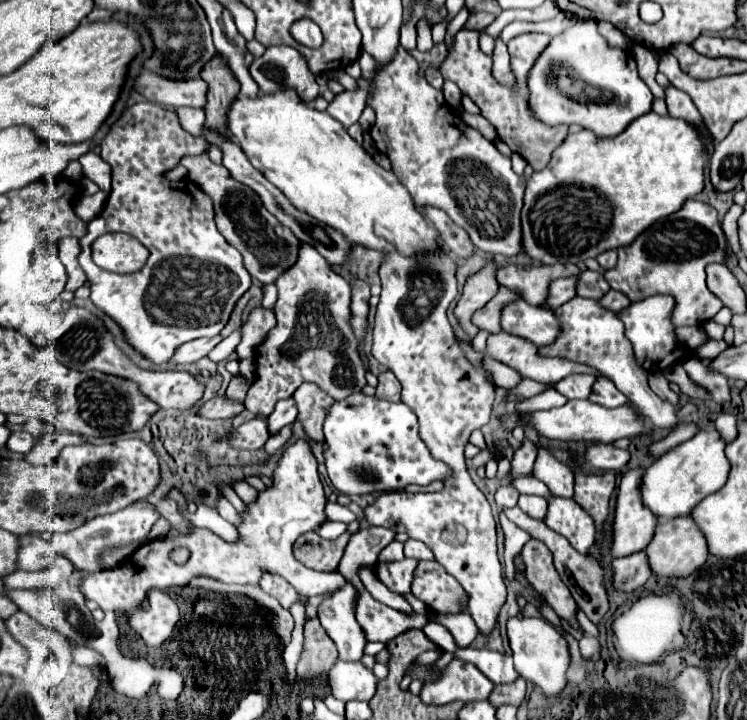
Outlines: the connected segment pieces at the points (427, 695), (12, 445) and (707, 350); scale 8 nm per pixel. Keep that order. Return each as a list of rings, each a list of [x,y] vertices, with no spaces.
[[[452,660],[438,682],[424,686],[420,692],[420,700],[424,704],[450,704],[456,700],[486,700],[492,692],[494,684],[472,664],[464,664],[460,660]]]
[[[12,432],[8,442],[6,442],[6,448],[12,450],[12,452],[20,452],[20,454],[28,454],[34,446],[34,438],[28,434],[28,432]]]
[[[710,340],[708,344],[704,344],[698,348],[697,355],[701,359],[713,359],[729,346],[730,344],[726,344],[724,340]]]

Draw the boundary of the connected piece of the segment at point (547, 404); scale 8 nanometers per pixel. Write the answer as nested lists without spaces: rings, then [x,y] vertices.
[[[550,388],[550,390],[544,390],[544,392],[532,396],[532,398],[518,400],[516,402],[516,410],[518,412],[550,410],[550,408],[556,408],[556,406],[562,406],[562,404],[564,404],[564,396],[560,392],[556,392],[554,388]]]

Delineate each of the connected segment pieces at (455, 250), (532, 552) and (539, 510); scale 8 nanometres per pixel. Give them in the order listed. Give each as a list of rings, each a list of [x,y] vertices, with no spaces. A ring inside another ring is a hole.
[[[424,206],[424,212],[426,212],[426,218],[436,226],[436,230],[440,232],[444,244],[448,246],[448,250],[452,254],[468,258],[474,252],[474,246],[472,246],[468,234],[462,228],[458,228],[448,218],[448,214],[444,214],[440,208],[434,208],[434,206]]]
[[[530,538],[522,550],[522,558],[526,564],[526,580],[536,592],[542,594],[542,598],[554,608],[560,618],[576,622],[576,602],[570,596],[566,584],[560,580],[552,564],[552,554],[548,546],[544,546],[536,538]]]
[[[520,496],[518,498],[518,508],[522,512],[526,512],[528,516],[536,518],[536,520],[544,520],[546,518],[546,500],[540,496]]]

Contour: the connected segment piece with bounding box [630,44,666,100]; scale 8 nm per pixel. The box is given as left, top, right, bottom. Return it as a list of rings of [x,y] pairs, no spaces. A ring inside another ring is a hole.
[[[632,44],[630,50],[632,50],[632,56],[634,56],[636,64],[638,64],[640,78],[648,84],[650,92],[654,94],[654,98],[664,100],[664,98],[666,98],[666,92],[664,92],[664,88],[656,82],[656,72],[658,72],[658,56],[656,56],[656,52],[646,50],[646,48],[640,46],[640,44]]]

